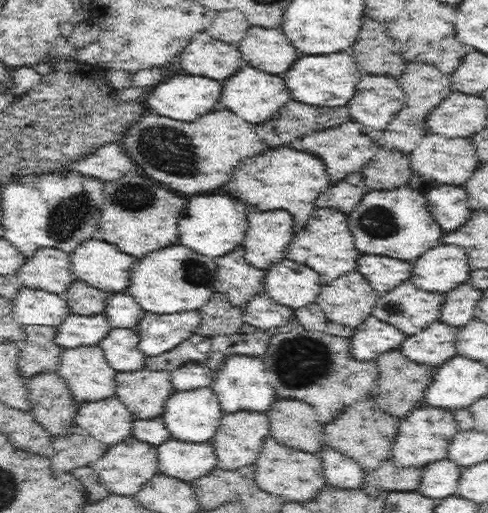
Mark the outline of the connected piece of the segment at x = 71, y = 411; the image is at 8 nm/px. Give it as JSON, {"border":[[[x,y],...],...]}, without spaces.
{"border":[[[57,372],[29,378],[29,401],[34,418],[54,437],[69,437],[77,425],[81,404]]]}

